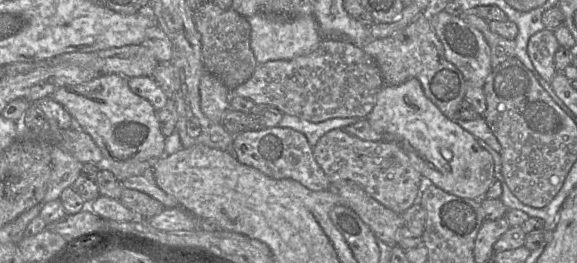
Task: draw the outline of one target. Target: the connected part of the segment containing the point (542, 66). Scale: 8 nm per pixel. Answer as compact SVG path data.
M546 28L529 38L528 55L535 69L547 82L550 82L557 73L554 65L554 55L559 46L554 31Z

